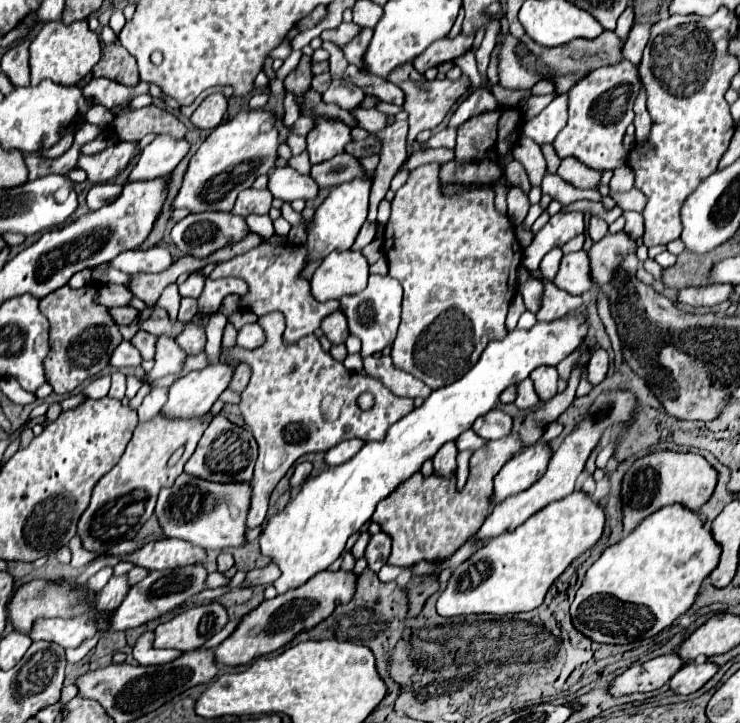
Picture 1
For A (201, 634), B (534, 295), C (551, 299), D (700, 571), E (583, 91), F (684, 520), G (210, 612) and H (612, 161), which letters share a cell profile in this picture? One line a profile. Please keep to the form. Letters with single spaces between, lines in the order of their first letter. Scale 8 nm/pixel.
A G
B
C
D F
E H

